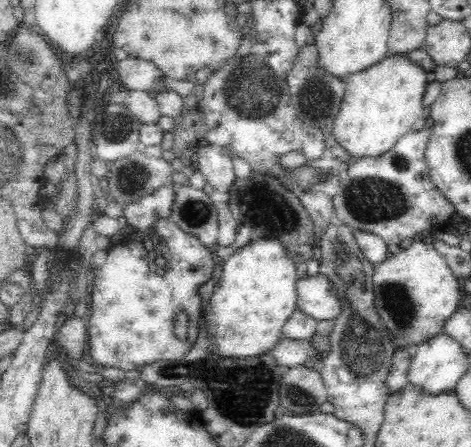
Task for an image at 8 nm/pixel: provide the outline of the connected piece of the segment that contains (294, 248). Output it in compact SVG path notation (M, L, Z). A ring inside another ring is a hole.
M251 170L247 177L234 177L229 187L228 206L233 217L245 227L251 228L255 240L278 241L287 261L309 263L313 259L315 245L314 223L302 202L287 185L267 171Z

